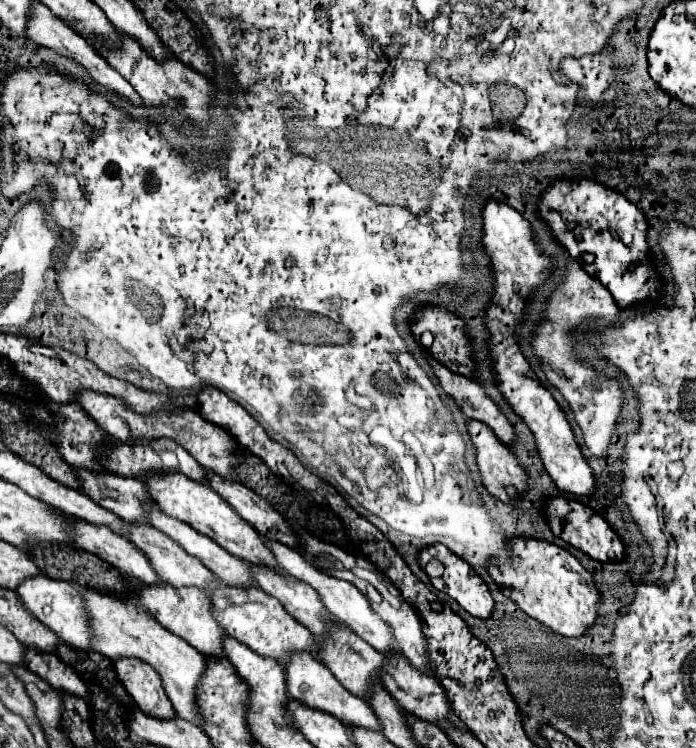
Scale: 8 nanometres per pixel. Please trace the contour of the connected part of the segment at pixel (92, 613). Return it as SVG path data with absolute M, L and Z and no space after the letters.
M85 592L85 602L89 604L89 618L95 634L93 648L113 662L121 658L137 658L153 666L163 680L163 688L173 702L177 716L203 728L205 720L197 708L197 688L207 670L207 658L183 638L165 630L139 604L117 604L117 600L109 600L109 596L97 596L97 592Z

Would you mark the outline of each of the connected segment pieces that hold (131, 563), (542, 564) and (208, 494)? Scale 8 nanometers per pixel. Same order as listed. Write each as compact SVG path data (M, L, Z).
M77 520L75 542L79 548L101 556L101 560L113 564L115 568L121 568L121 572L125 572L129 578L135 578L143 584L161 582L149 558L135 548L135 544L129 544L127 538L113 534L105 526L91 526L83 520Z
M515 538L511 544L511 556L501 552L501 556L491 560L489 574L493 580L511 600L517 602L525 614L551 628L555 634L567 638L585 636L595 626L601 606L601 594L593 582L591 572L587 572L581 562L567 550L549 542Z
M177 472L169 474L169 476L149 474L143 480L151 490L151 498L159 504L161 512L165 512L167 516L173 516L173 518L189 524L193 530L201 532L203 536L209 536L221 548L229 550L233 556L237 556L245 562L265 564L267 568L279 568L273 552L261 540L259 532L249 522L245 522L213 488L205 488L205 484L193 484L193 480L189 480L187 476L177 476Z

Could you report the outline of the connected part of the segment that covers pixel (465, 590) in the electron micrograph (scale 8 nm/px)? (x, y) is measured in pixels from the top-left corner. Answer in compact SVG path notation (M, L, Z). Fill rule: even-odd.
M433 544L421 550L419 564L425 568L425 564L437 558L445 566L443 582L447 586L447 594L459 602L461 608L465 608L475 618L489 618L495 608L495 600L491 596L489 586L485 586L483 578L459 556L455 556L449 548L443 544Z

